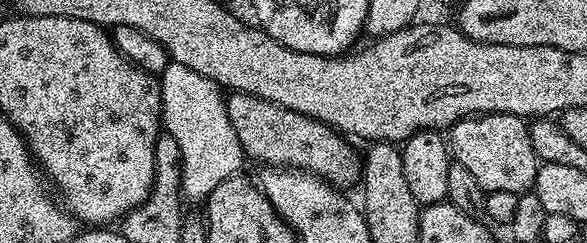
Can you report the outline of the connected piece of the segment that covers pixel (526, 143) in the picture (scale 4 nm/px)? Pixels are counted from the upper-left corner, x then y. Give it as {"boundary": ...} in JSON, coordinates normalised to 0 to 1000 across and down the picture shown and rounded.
{"boundary":[[[826,465],[807,481],[792,481],[767,535],[767,630],[773,642],[775,675],[794,687],[807,737],[814,737],[814,770],[821,770],[826,794],[842,786],[876,786],[879,798],[901,790],[913,753],[913,700],[917,667],[913,626],[903,588],[899,551],[901,502],[882,473],[867,465]]]}

